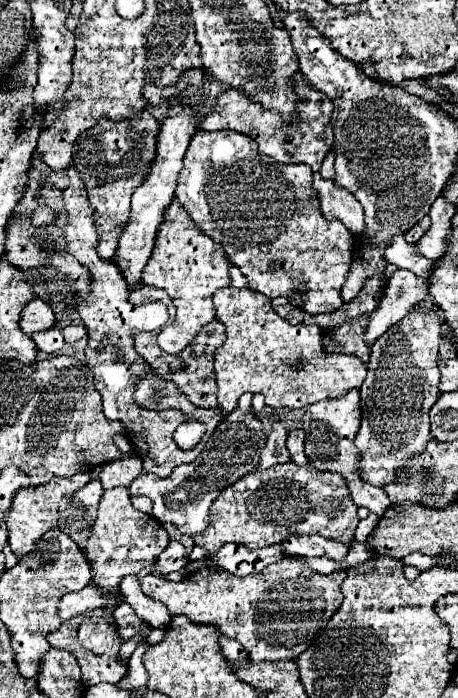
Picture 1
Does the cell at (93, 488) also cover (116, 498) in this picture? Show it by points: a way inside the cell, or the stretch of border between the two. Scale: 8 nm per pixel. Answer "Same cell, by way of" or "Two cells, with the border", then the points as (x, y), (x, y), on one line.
Two cells, with the border (83, 551), (85, 550), (90, 530), (93, 528), (95, 519), (97, 518), (98, 506), (101, 497), (103, 496), (104, 490)

